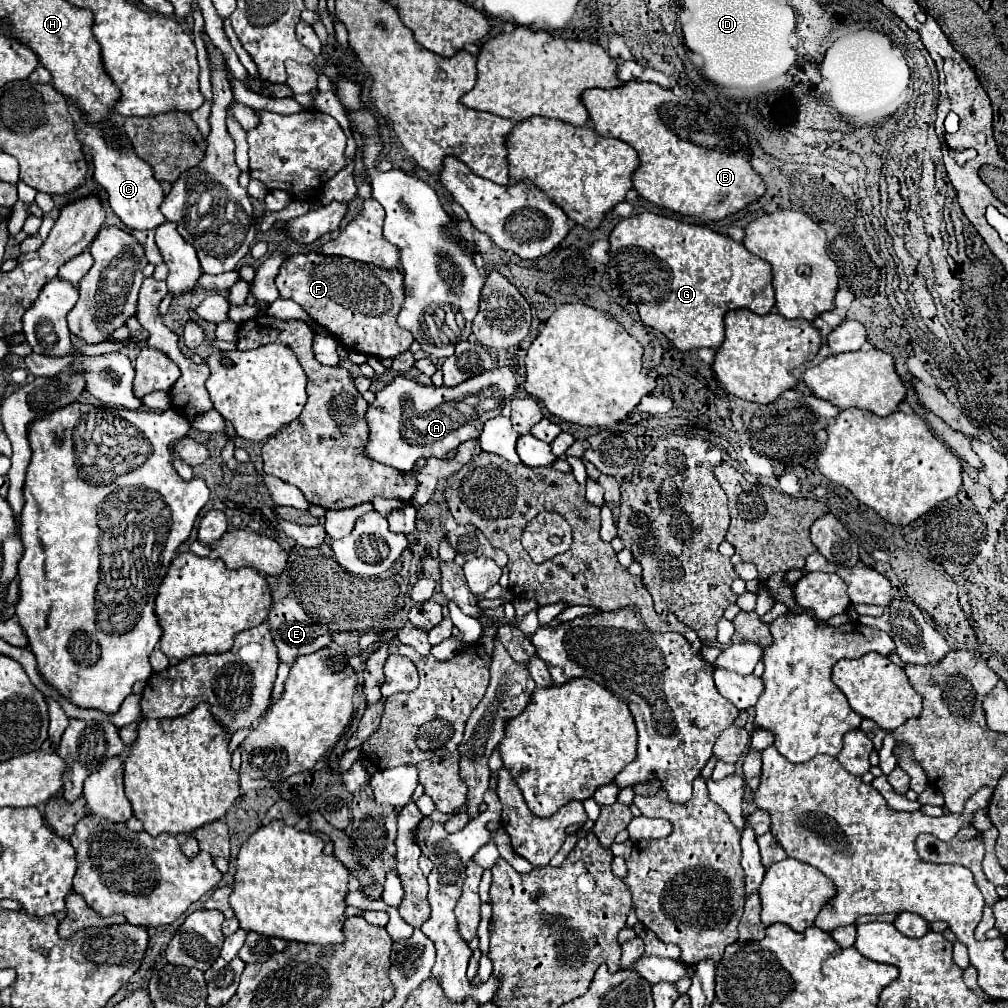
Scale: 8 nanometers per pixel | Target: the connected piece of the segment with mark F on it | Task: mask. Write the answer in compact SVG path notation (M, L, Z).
M308 253L308 255L294 255L292 257L292 269L288 269L290 261L284 261L280 265L280 273L276 277L280 297L282 299L292 299L298 305L304 307L304 311L324 329L328 329L334 337L338 337L338 343L350 351L358 351L364 355L374 355L374 357L396 357L404 351L410 349L414 343L412 333L402 329L396 323L396 317L400 313L402 301L404 301L404 281L402 273L398 269L380 269L370 263L358 263L348 257L326 257L318 253Z

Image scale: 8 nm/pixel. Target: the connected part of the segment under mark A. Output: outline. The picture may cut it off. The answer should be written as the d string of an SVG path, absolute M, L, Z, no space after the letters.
M508 367L484 371L456 387L422 385L408 377L396 377L390 385L376 391L374 403L366 409L368 443L362 453L398 471L410 471L420 457L444 459L460 443L478 439L484 423L500 415L514 389L516 377Z

